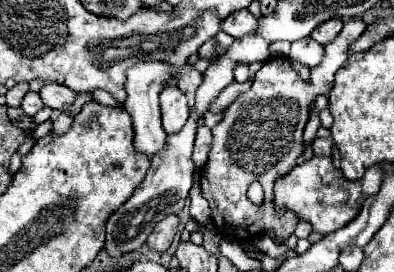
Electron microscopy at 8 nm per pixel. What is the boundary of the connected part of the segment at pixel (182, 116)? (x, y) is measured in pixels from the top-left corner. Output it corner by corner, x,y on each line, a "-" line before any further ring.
171,85
161,91
161,115
163,115
163,129
167,133
177,133
187,117
189,117
189,105
187,97
181,93
179,87

